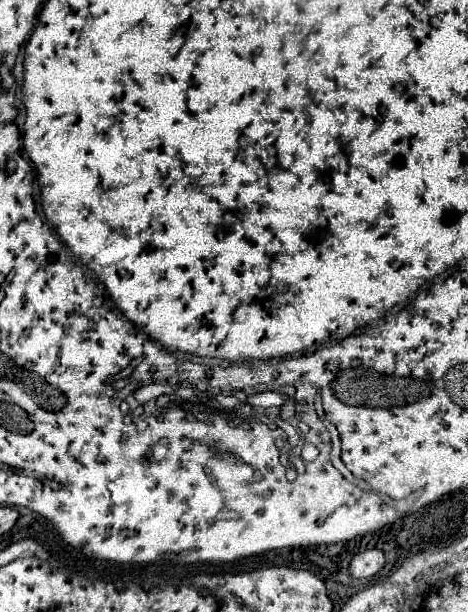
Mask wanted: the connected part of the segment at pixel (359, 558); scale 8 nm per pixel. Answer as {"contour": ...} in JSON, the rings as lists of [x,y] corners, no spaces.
{"contour":[[[367,549],[363,553],[357,553],[351,559],[351,575],[353,577],[373,577],[385,563],[385,557],[379,549]]]}

